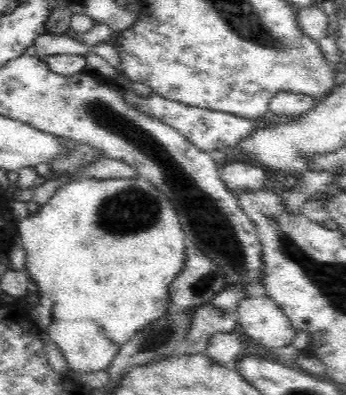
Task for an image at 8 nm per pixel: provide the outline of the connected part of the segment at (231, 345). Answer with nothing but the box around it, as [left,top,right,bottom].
[205,330,246,367]

